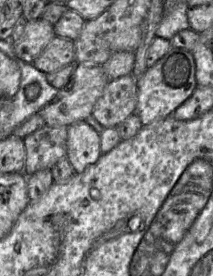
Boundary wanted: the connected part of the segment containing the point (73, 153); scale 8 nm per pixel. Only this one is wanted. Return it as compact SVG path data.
M85 120L68 127L67 158L75 173L83 172L102 155L100 134Z

